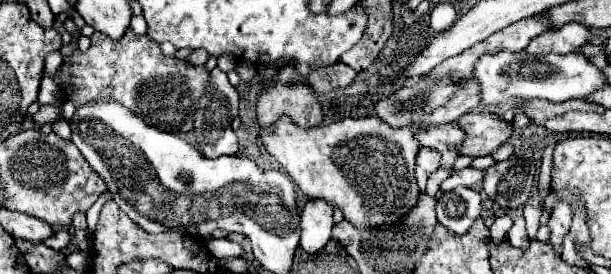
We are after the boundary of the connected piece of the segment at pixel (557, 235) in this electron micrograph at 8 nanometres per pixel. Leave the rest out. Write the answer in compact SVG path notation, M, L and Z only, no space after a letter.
M558 200L558 202L556 202L556 206L554 206L554 210L552 210L552 216L550 216L550 222L548 222L548 226L550 226L550 230L552 230L552 234L550 234L550 244L552 244L556 250L560 250L562 240L564 240L564 236L568 234L568 228L570 228L570 224L572 224L572 214L574 214L574 208L570 206L568 200Z

